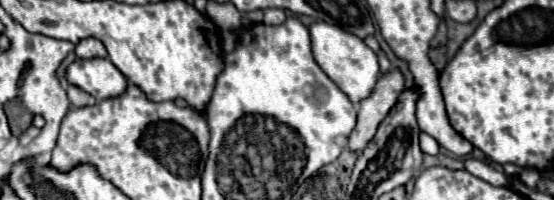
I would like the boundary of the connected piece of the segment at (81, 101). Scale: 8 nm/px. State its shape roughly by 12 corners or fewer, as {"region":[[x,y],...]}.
{"region":[[74,85],[68,87],[72,107],[94,105],[96,99]]}

